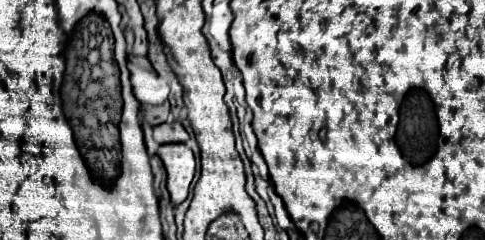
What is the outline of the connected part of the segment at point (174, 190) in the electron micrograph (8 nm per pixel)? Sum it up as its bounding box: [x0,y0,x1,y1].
[157,145,195,205]

